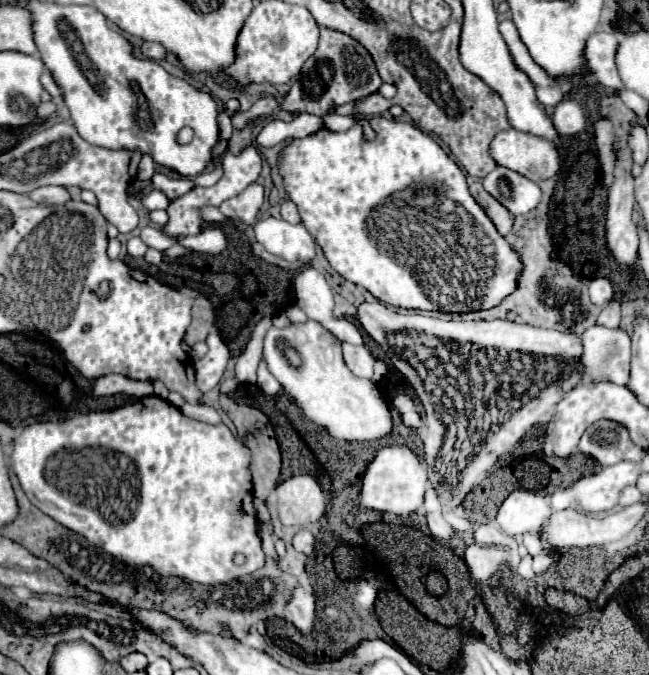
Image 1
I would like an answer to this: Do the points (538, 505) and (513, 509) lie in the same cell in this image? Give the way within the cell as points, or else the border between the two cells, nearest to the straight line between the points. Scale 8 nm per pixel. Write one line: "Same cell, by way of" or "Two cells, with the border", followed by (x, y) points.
Same cell, by way of (525, 509)

